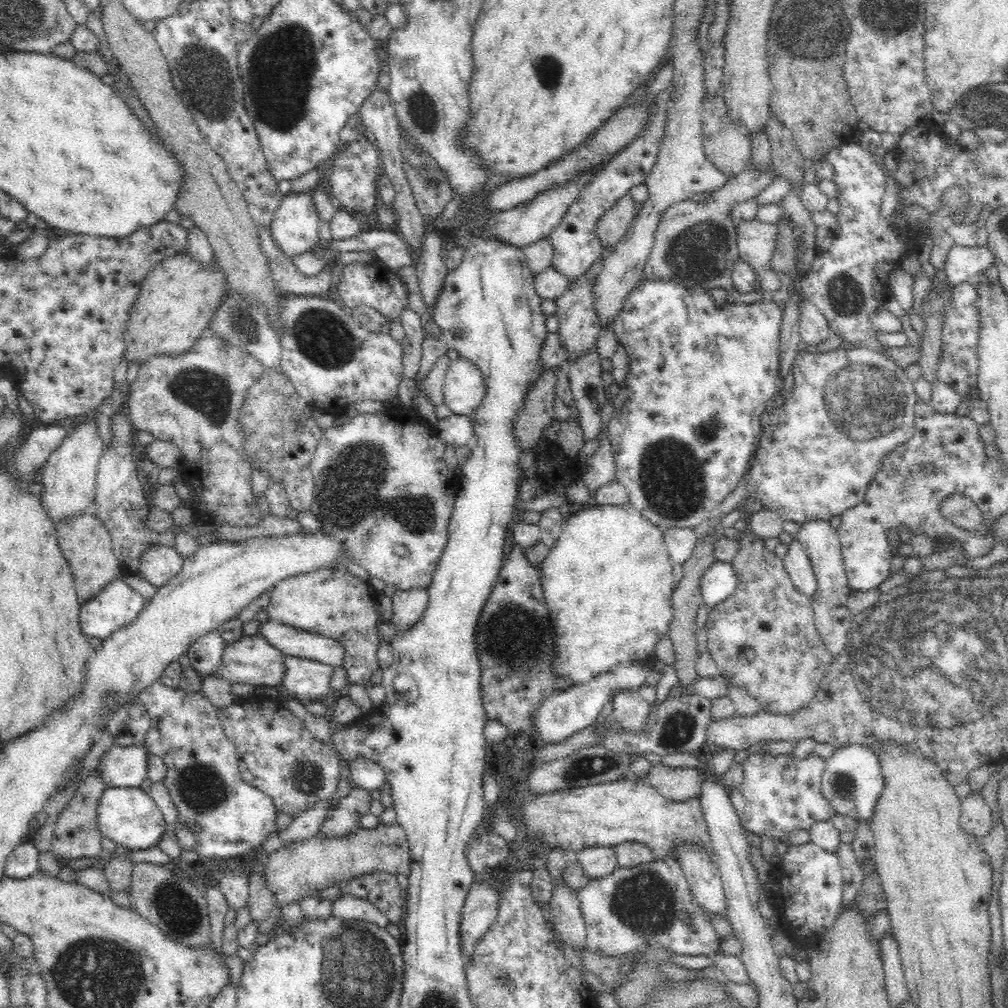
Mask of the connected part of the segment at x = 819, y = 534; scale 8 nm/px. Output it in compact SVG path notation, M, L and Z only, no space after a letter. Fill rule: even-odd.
M808 520L801 525L796 539L809 555L816 577L816 591L809 596L816 630L820 632L821 642L824 642L828 654L838 656L847 646L847 634L852 620L847 602L853 592L848 584L838 534L828 520Z

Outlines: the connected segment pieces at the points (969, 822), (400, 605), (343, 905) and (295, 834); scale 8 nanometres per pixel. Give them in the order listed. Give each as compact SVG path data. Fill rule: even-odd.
M971 791L961 799L960 827L980 840L994 826L990 812L980 791Z
M409 588L407 591L398 590L392 596L394 616L393 621L397 632L408 630L414 626L428 606L428 588Z
M341 896L333 903L332 917L339 918L344 922L373 923L377 927L387 929L390 924L384 912L373 907L369 900L360 899L356 896Z
M330 799L322 800L314 804L310 810L294 816L290 826L285 831L278 832L284 844L316 835L327 818L326 815L330 814L329 801Z

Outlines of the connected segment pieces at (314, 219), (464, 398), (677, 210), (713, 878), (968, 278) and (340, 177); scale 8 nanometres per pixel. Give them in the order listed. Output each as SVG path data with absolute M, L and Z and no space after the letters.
M312 189L303 192L290 191L276 209L270 224L270 232L280 250L284 251L287 258L294 258L303 252L311 251L319 243L318 230L322 220L316 210Z
M463 357L450 362L443 386L443 398L450 413L471 416L482 404L485 392L478 365Z
M750 168L730 177L724 186L710 191L710 196L705 196L703 202L689 199L666 208L654 234L654 246L644 268L644 277L674 279L686 286L700 285L708 290L724 288L732 292L732 270L740 257L732 207L757 198L761 190L773 181L772 178L776 178L773 170L770 174Z
M680 844L676 846L674 856L669 858L675 858L679 862L697 902L711 916L720 914L726 917L726 897L713 857L701 846Z
M954 243L945 254L943 269L952 286L971 282L996 260L987 245Z
M359 135L357 140L346 146L344 150L338 149L336 164L330 170L330 188L334 198L340 200L344 210L358 216L371 214L377 208L377 184L379 180L378 167L379 149L375 142L370 142L366 136Z

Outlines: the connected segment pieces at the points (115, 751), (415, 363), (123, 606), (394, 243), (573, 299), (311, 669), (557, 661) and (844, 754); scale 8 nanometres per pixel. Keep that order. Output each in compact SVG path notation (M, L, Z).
M144 744L108 747L96 764L95 772L106 787L138 788L147 778Z
M410 305L403 308L400 318L406 333L401 343L403 347L403 376L416 379L421 361L421 344L426 336L422 331L420 317Z
M122 578L111 580L94 598L79 603L79 627L87 638L106 639L112 632L130 624L143 610L145 602L144 597L122 581Z
M361 230L348 238L333 238L323 244L334 254L350 251L370 251L375 253L380 263L397 271L401 266L414 265L408 243L400 233L386 230Z
M585 275L572 279L569 287L556 299L558 308L555 315L559 320L559 328L556 330L557 338L560 338L567 360L586 355L595 346L596 338L600 334L601 326L593 310L592 286L594 284L596 279L591 282Z
M283 656L283 665L286 668L286 674L281 682L281 686L284 687L284 698L293 698L298 701L306 698L317 700L328 694L333 674L331 665L297 656Z
M630 502L625 505L593 504L565 515L559 540L539 569L554 628L553 672L575 686L628 662L642 662L653 656L658 641L668 637L672 620L672 592L677 586L674 565L661 528L645 519Z
M847 744L834 749L825 759L825 768L821 780L821 794L828 799L838 815L846 815L856 822L870 823L878 798L886 784L878 756L870 746Z

